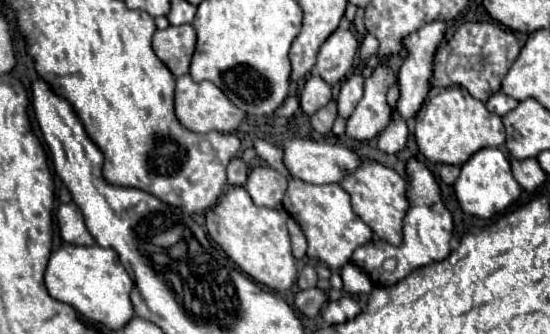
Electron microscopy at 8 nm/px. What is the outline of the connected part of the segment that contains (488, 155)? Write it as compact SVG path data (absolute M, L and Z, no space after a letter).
M480 149L462 165L458 179L454 181L454 193L464 213L490 219L506 211L520 197L520 185L512 177L508 157L500 149Z

